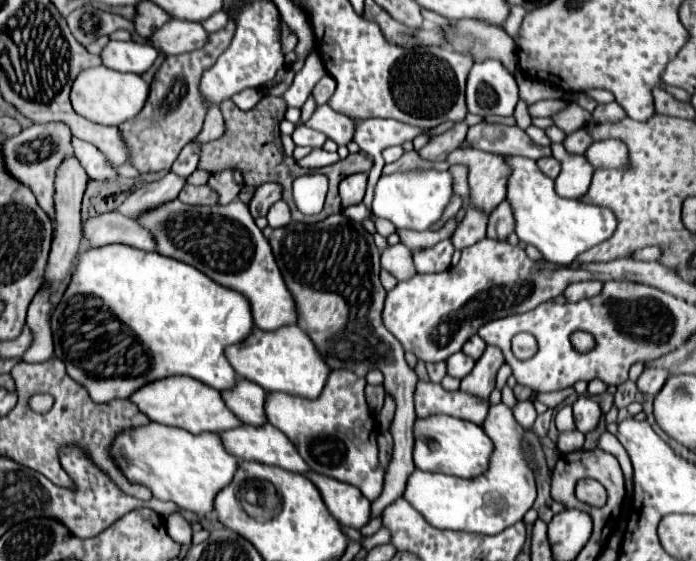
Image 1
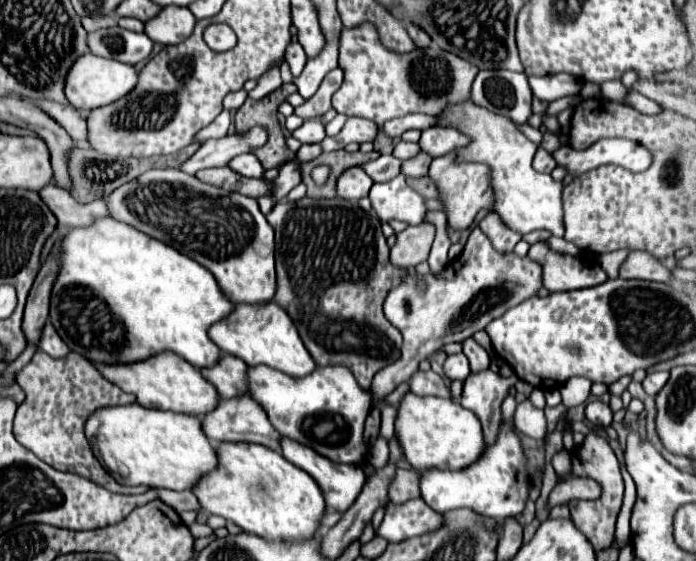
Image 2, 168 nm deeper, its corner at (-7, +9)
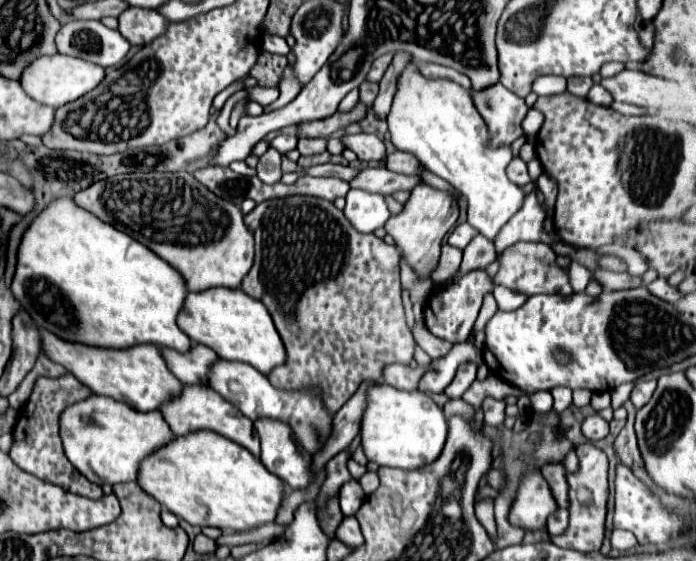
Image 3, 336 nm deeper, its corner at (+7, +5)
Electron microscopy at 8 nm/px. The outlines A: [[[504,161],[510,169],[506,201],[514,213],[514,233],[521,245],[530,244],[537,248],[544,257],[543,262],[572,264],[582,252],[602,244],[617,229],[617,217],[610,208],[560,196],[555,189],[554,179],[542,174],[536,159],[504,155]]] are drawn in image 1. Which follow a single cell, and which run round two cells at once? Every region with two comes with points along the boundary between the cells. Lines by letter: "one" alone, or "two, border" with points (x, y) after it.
A: one

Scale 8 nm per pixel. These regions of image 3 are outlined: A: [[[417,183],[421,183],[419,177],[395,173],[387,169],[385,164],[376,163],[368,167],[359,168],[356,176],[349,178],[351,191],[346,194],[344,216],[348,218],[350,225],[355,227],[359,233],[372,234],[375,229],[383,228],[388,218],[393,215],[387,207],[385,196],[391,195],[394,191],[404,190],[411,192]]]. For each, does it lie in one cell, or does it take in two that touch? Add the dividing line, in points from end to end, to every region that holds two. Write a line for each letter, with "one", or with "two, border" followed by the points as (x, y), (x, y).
A: two, border (351, 189), (359, 188), (385, 195)

